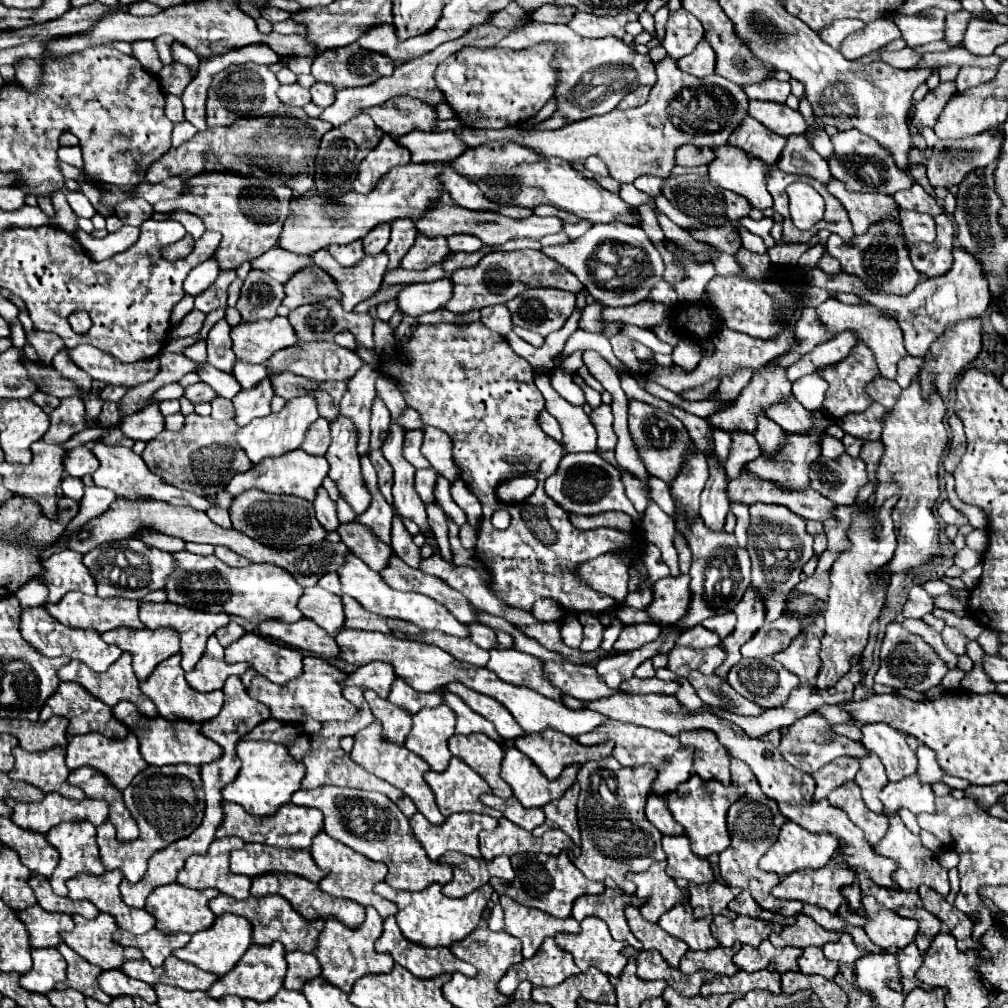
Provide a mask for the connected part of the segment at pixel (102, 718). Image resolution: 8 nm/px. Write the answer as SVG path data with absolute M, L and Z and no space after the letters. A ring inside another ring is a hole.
M60 683L58 691L46 701L46 707L42 707L40 711L40 721L48 721L52 715L60 715L68 719L68 733L70 735L84 735L84 733L102 733L108 739L124 739L128 735L128 727L124 723L120 723L118 719L114 719L112 711L108 705L104 705L102 701L94 699L84 687L80 687L78 683Z

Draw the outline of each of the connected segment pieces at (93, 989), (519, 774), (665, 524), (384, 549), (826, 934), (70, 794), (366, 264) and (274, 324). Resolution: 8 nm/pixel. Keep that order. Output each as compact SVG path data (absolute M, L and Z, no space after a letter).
M60 943L58 951L64 955L68 963L66 981L58 987L70 987L70 989L82 991L86 997L94 997L100 1003L110 1003L110 997L96 983L96 977L102 973L102 969L94 967L92 963L86 963L84 959L78 959L78 955L74 955L74 951L66 947L66 943Z
M508 747L504 751L504 759L502 759L502 779L512 787L512 793L514 797L524 805L524 807L544 807L546 803L562 797L562 793L572 785L570 779L564 779L564 777L558 777L556 781L548 781L540 771L538 767L522 753L518 751L516 747Z
M650 501L650 507L644 513L642 519L642 533L646 537L646 541L654 543L656 547L660 547L662 551L662 559L664 563L670 567L670 575L682 575L678 569L678 551L674 549L674 519L668 517L664 511L660 511L660 507Z
M350 523L350 525L340 525L338 529L342 543L356 555L360 557L372 571L380 573L382 567L390 561L392 549L390 545L382 545L372 531L360 523Z
M798 915L796 923L790 927L784 927L782 933L772 933L770 935L770 943L774 947L808 947L808 945L816 945L822 947L830 941L838 941L840 935L834 931L826 931L822 929L814 919L806 917L806 915Z
M14 747L14 757L16 765L8 773L10 779L30 783L40 791L44 791L46 795L60 793L66 799L76 799L76 801L86 799L86 795L78 787L66 783L70 771L64 763L64 749L54 747L42 753L26 753L22 751L22 747Z
M327 249L316 251L312 259L318 267L326 269L326 273L330 273L332 279L338 283L338 291L342 293L340 303L344 311L352 311L360 301L380 291L386 265L388 265L388 257L384 253L366 255L360 263L348 269L340 267Z
M278 315L270 321L262 319L254 323L240 323L232 329L232 341L238 361L266 365L266 359L274 351L298 343L298 337L288 317Z

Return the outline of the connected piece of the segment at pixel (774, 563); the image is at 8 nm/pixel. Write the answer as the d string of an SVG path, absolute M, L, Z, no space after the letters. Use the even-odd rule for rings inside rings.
M754 503L750 505L750 531L748 531L748 543L746 549L752 559L752 583L750 587L758 591L758 597L762 599L766 607L766 623L776 621L786 611L790 593L794 585L800 581L800 573L804 563L808 563L814 555L812 551L812 535L806 531L806 519L800 515L794 515L790 509L782 505L766 505L766 503ZM770 523L780 523L782 531L792 537L792 549L782 549L768 533ZM792 529L792 531L790 531Z

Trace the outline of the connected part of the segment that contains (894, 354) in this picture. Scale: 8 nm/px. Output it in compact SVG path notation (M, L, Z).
M832 297L822 305L818 305L816 315L832 335L838 335L842 331L854 331L858 341L864 341L874 353L880 375L888 379L896 379L896 363L906 355L904 337L898 323L890 323L890 319L882 319L882 315L878 315L878 311L872 305L844 305Z

